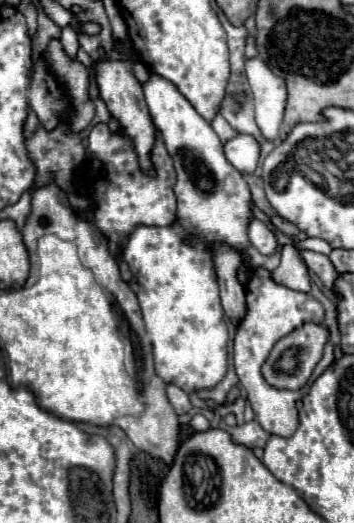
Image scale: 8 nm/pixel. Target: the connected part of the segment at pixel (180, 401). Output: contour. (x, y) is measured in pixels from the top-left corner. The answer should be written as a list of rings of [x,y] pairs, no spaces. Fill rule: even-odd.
[[[169,385],[167,387],[167,397],[169,397],[169,403],[173,405],[177,415],[183,415],[183,413],[191,411],[191,403],[189,403],[187,393],[183,389],[179,389],[177,385]]]

